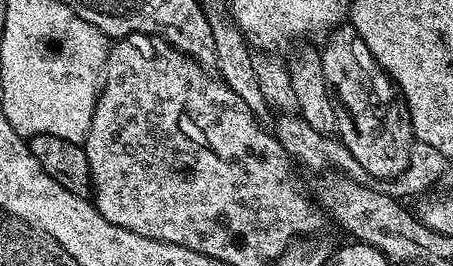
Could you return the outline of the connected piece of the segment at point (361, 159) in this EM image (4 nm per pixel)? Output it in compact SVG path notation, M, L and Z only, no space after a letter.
M351 24L335 27L327 38L328 43L322 46L320 55L324 78L328 81L328 89L335 101L342 107L343 113L344 110L348 113L356 129L341 129L338 138L344 141L349 156L370 177L379 180L397 178L410 164L410 148L414 141L412 117L404 95L384 71L384 67L376 63L370 48L366 48L366 40L362 40Z

